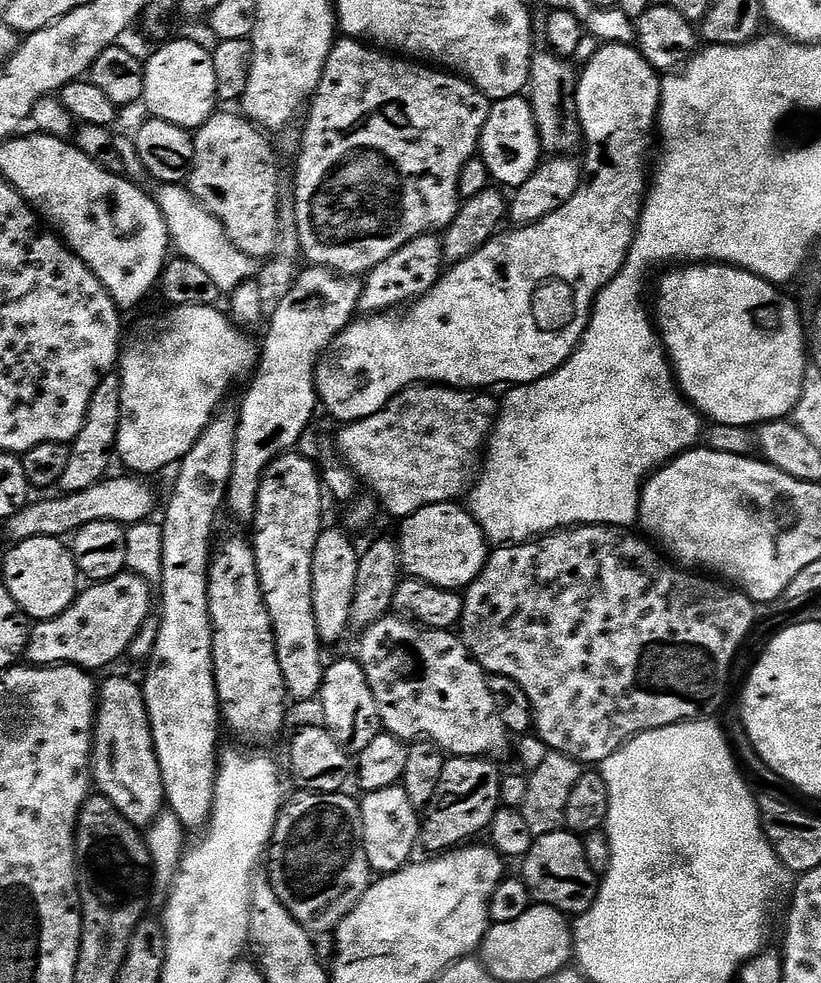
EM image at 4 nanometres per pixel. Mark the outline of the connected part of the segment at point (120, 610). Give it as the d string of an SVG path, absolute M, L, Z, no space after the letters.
M123 571L120 575L115 576L114 578L110 578L109 580L101 580L99 582L93 583L92 588L88 588L79 593L76 599L72 601L72 605L70 605L67 610L65 610L62 614L58 614L53 620L41 620L39 623L35 625L36 629L31 629L30 635L26 640L26 656L28 652L28 660L27 663L32 666L51 666L54 664L75 664L78 668L83 668L85 670L93 670L92 668L104 668L107 664L112 664L116 659L119 658L120 655L123 654L124 651L127 650L128 647L132 644L132 639L135 638L136 635L140 632L140 627L144 624L144 619L148 616L148 607L153 607L154 604L154 596L148 593L148 584L149 581L145 579L145 577L139 576L134 572Z

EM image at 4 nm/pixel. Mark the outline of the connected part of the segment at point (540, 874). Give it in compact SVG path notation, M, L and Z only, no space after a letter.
M567 830L551 832L533 839L532 845L522 857L524 884L536 904L545 904L554 910L579 918L589 912L596 900L598 875L592 869L584 844L579 835Z

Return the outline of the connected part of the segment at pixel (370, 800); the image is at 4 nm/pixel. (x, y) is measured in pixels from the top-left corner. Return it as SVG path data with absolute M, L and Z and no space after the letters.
M398 786L383 788L382 794L367 793L363 799L360 804L360 824L364 827L364 852L368 855L368 864L376 874L398 872L413 859L412 851L418 848L422 820L419 815L416 817L417 805L414 802L406 802L406 798L398 798Z

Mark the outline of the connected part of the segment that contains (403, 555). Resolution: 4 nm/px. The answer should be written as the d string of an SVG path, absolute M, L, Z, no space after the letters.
M456 502L431 504L403 517L398 551L403 571L409 577L439 588L464 590L480 575L488 562L490 548L471 512L458 505Z

